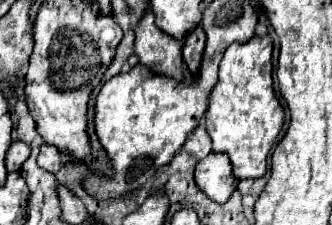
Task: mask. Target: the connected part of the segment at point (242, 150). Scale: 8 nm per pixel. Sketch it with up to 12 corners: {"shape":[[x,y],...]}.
{"shape":[[272,38],[230,44],[206,112],[236,178],[262,178],[284,122]]}

